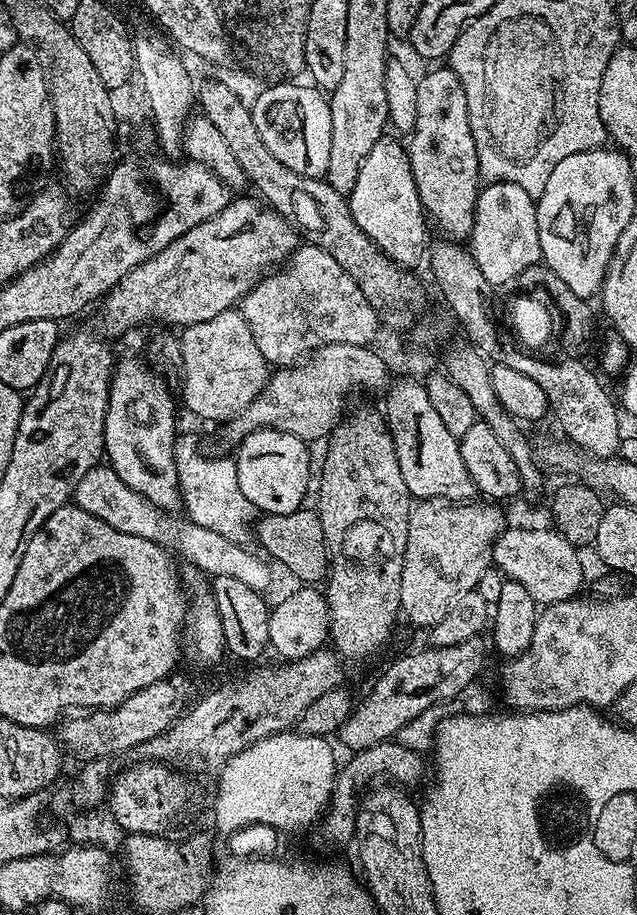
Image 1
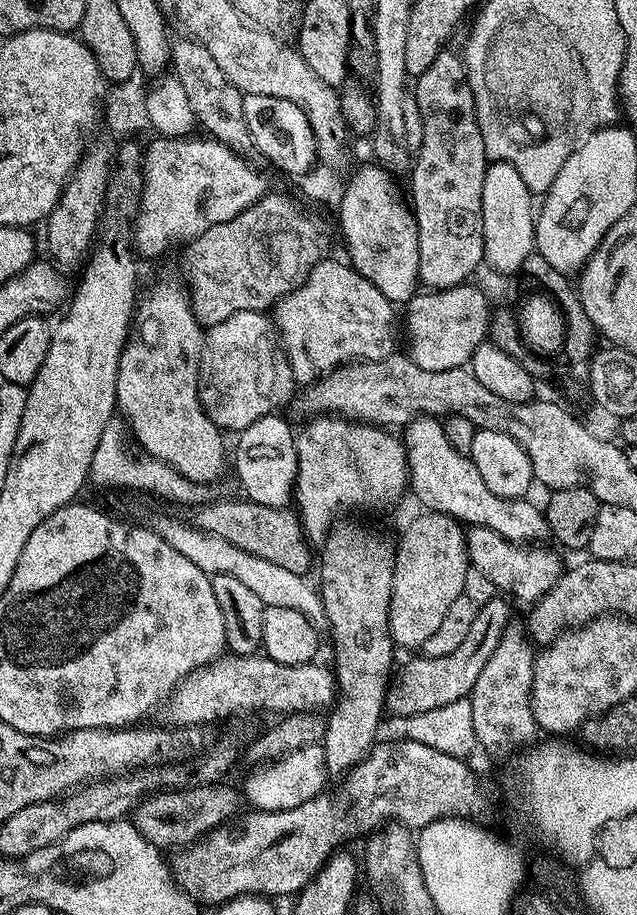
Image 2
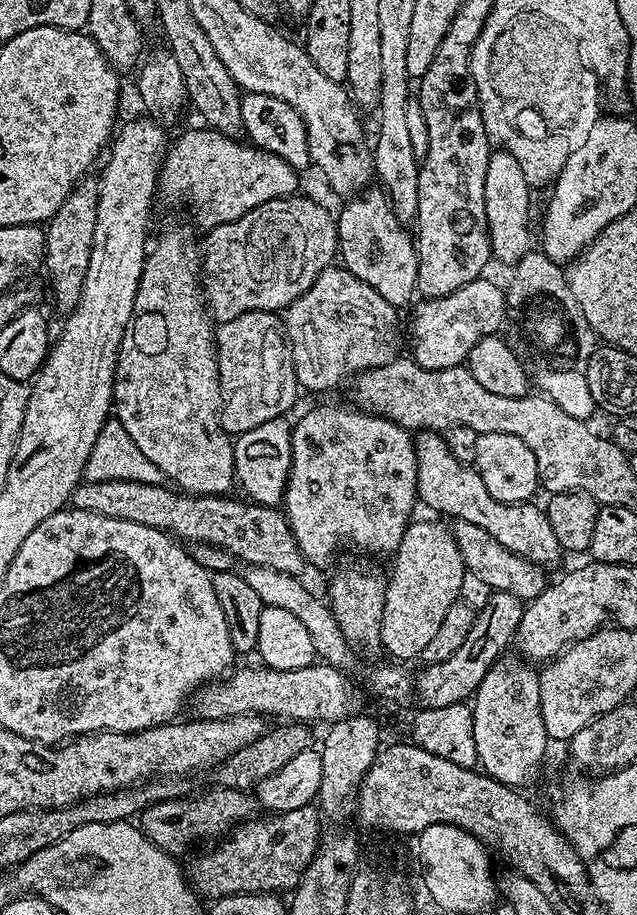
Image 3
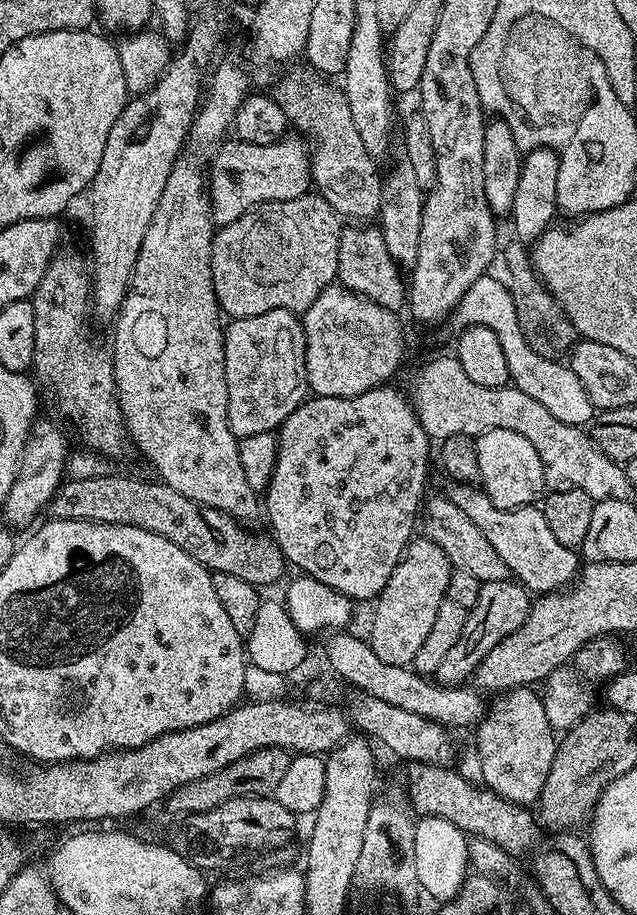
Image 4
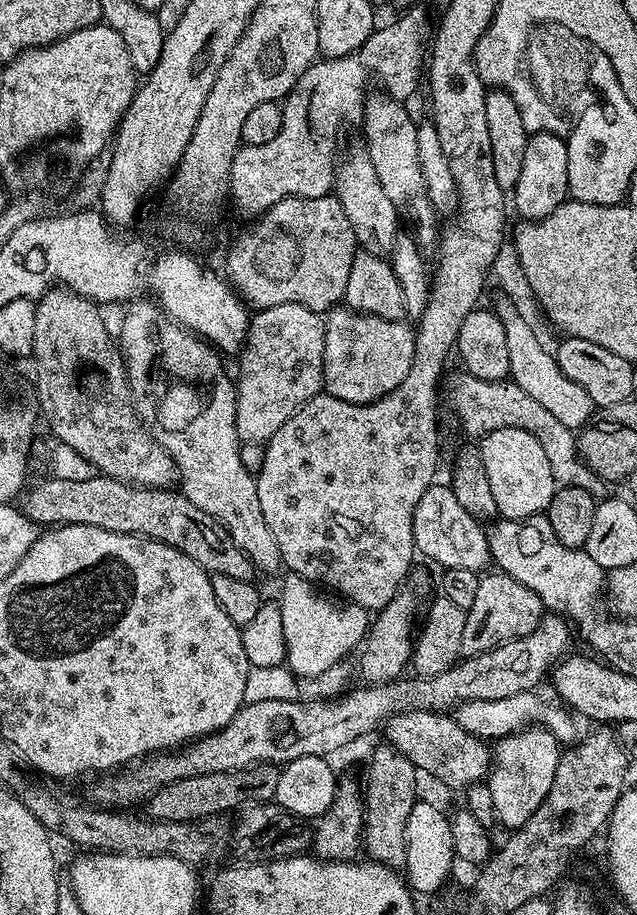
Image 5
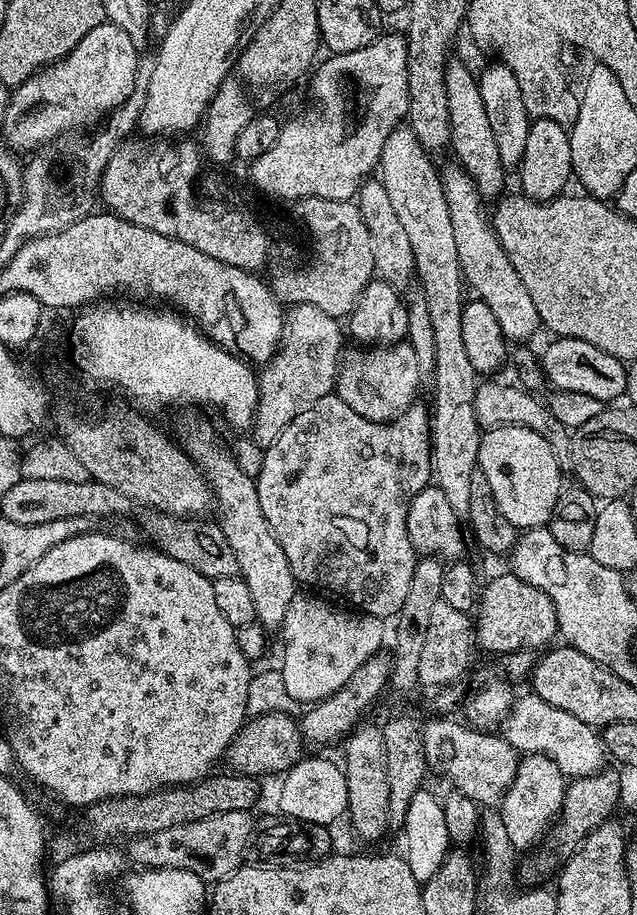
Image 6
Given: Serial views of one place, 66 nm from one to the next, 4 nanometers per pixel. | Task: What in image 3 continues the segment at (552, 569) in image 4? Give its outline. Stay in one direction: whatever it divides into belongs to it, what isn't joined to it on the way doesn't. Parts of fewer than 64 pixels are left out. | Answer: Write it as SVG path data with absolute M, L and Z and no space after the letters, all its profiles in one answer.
M420 430L415 433L416 495L421 505L433 508L441 517L452 516L453 521L465 520L474 522L474 526L482 526L490 538L502 542L506 550L518 554L541 566L549 566L562 556L558 538L554 538L554 529L548 521L548 513L543 507L535 508L535 503L507 504L498 502L498 498L490 498L482 478L475 467L458 462L454 454L446 446L443 435L436 430Z

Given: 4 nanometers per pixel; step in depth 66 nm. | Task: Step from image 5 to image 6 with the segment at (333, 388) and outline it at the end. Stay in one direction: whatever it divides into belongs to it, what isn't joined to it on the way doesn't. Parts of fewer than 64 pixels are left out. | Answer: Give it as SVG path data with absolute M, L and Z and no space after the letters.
M406 342L396 344L382 344L379 346L352 346L343 353L340 369L336 371L336 386L334 395L342 398L354 414L362 414L362 418L370 418L374 422L384 424L387 420L399 416L416 399L416 391L422 388L418 378L418 361L414 354L414 346Z

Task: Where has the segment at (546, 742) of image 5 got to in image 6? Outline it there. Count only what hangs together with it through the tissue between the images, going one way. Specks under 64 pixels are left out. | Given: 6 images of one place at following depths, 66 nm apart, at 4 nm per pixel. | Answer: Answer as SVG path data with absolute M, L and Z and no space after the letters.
M541 753L521 755L514 782L510 782L504 799L498 805L502 823L506 826L506 835L517 850L531 849L545 839L546 833L560 815L565 787L566 777L549 757Z

